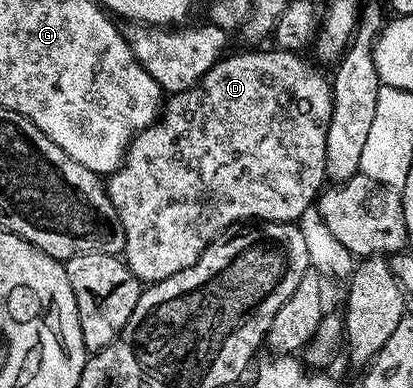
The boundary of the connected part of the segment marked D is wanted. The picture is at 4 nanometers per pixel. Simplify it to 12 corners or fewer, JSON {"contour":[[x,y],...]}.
{"contour":[[224,55],[106,177],[144,285],[325,188],[331,81]]}

